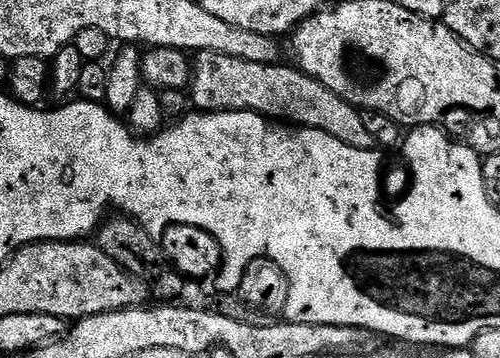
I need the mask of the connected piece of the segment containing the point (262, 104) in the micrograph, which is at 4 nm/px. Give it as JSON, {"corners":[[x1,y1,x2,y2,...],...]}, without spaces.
{"corners":[[202,51,195,56,192,63,192,81,190,84,190,103,197,112,205,111,253,111,269,121,283,121,297,128,309,127,322,133,330,133,342,145,350,145,363,151,373,150,374,144,366,124,360,116,361,110,338,97,338,93,330,93,326,85,322,85,314,77,301,71,299,66,284,67,283,62,258,65,258,61,242,61,238,57,226,57,217,51]]}

